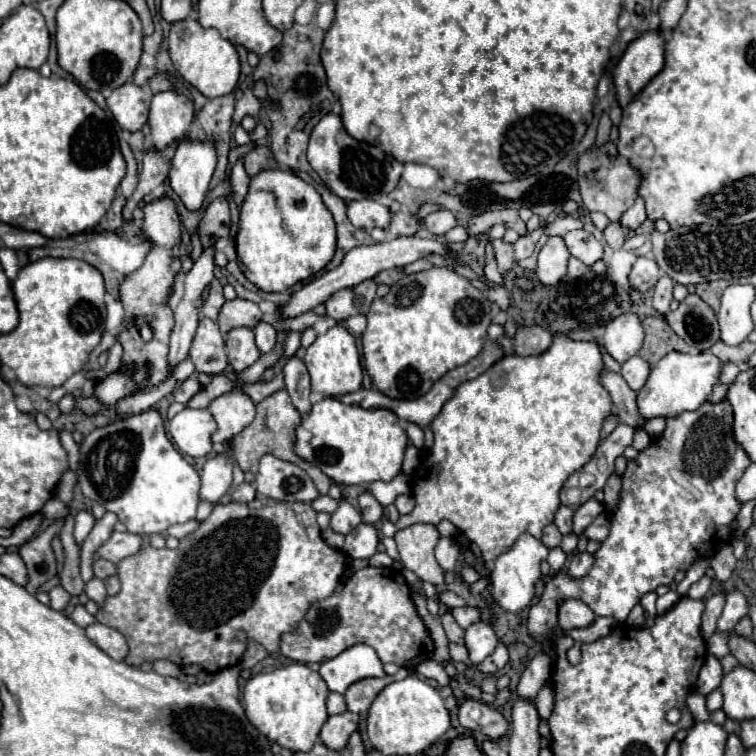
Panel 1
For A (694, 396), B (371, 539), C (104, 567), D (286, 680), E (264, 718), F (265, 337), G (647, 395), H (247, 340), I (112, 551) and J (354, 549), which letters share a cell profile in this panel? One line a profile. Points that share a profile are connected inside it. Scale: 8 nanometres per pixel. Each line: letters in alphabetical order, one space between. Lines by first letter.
A G
B J
C
D E
F
H
I

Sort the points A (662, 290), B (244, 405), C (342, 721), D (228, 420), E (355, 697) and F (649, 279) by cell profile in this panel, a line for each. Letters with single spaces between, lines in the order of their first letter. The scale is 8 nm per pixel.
A
B D
C
E
F

